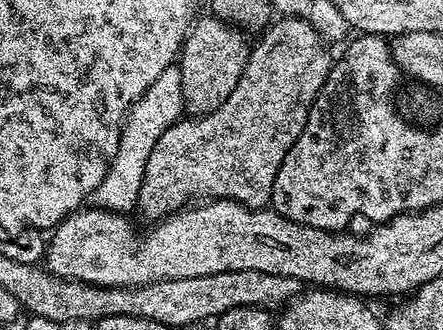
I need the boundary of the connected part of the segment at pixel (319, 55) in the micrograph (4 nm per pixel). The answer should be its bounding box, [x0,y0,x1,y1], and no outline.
[138,16,333,223]

